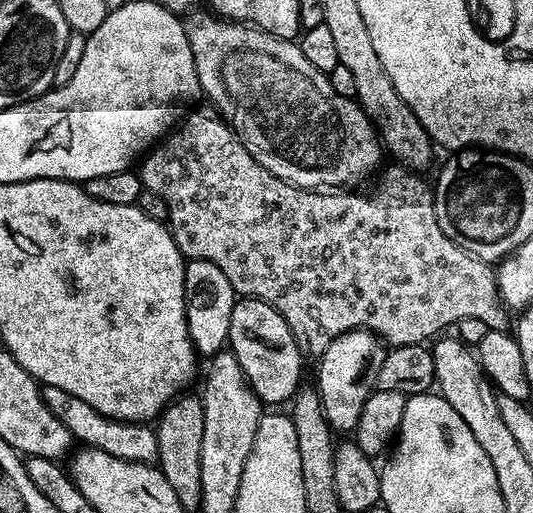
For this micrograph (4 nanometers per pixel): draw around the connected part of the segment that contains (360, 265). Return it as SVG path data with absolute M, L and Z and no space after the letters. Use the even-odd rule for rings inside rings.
M211 104L203 105L197 105L189 110L187 114L183 115L179 125L163 141L153 145L143 155L138 166L140 185L143 189L162 196L168 209L166 225L172 231L174 244L178 244L180 253L184 255L185 259L210 260L210 264L222 268L222 273L226 275L226 280L230 280L237 295L266 300L266 304L278 308L278 312L282 312L282 320L286 320L286 324L290 324L290 332L298 344L301 355L319 356L324 353L334 339L351 330L370 330L389 347L418 346L425 340L439 335L443 331L440 329L447 322L448 325L457 322L462 316L462 312L470 316L478 316L478 320L482 320L482 324L486 324L490 330L509 329L509 311L500 301L500 289L496 283L493 267L480 258L475 258L470 252L466 252L466 248L454 244L454 240L450 240L450 236L446 236L442 232L441 226L438 225L438 212L434 212L434 186L429 179L428 182L424 179L423 173L407 170L406 167L399 164L392 164L392 167L373 184L369 194L355 194L357 191L352 188L336 188L331 192L303 190L300 186L295 186L274 176L274 172L266 172L266 168L262 168L262 164L258 164L250 156L250 152L246 152L246 148L240 143L238 136L230 129L228 123L220 117L216 107Z

